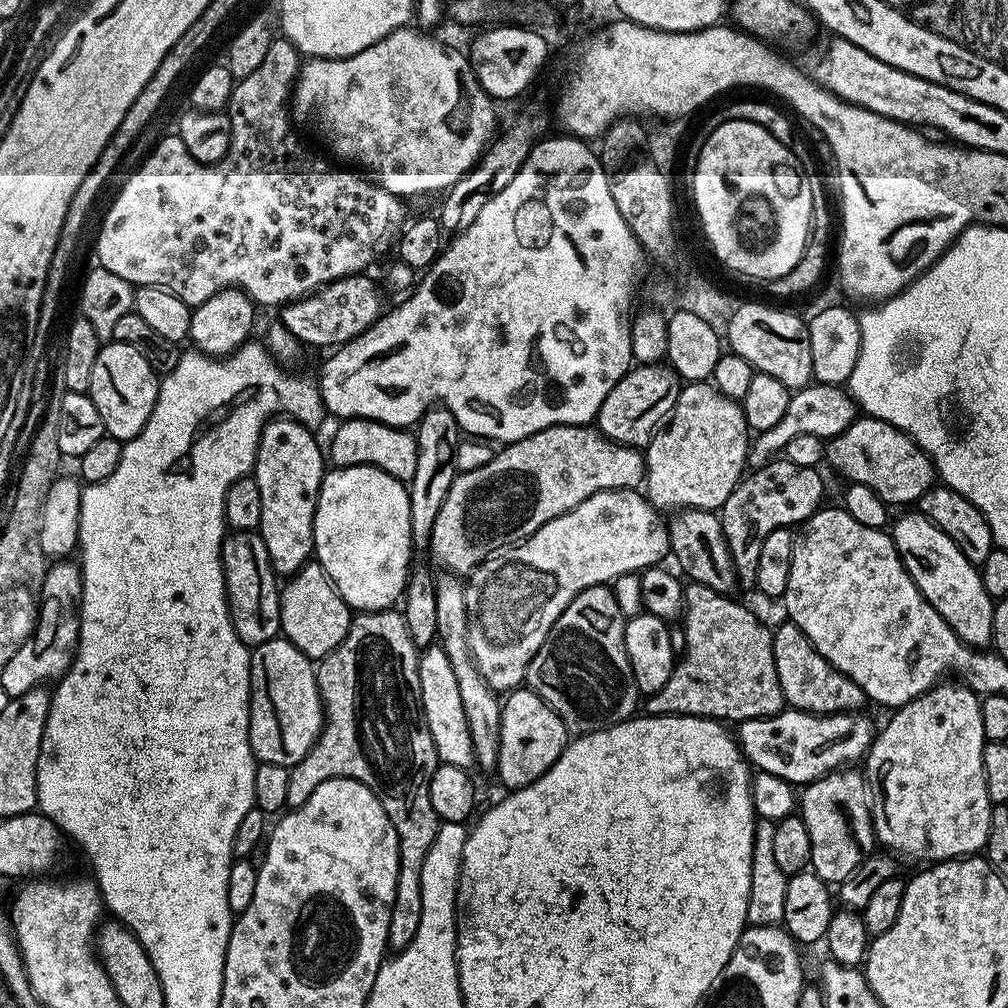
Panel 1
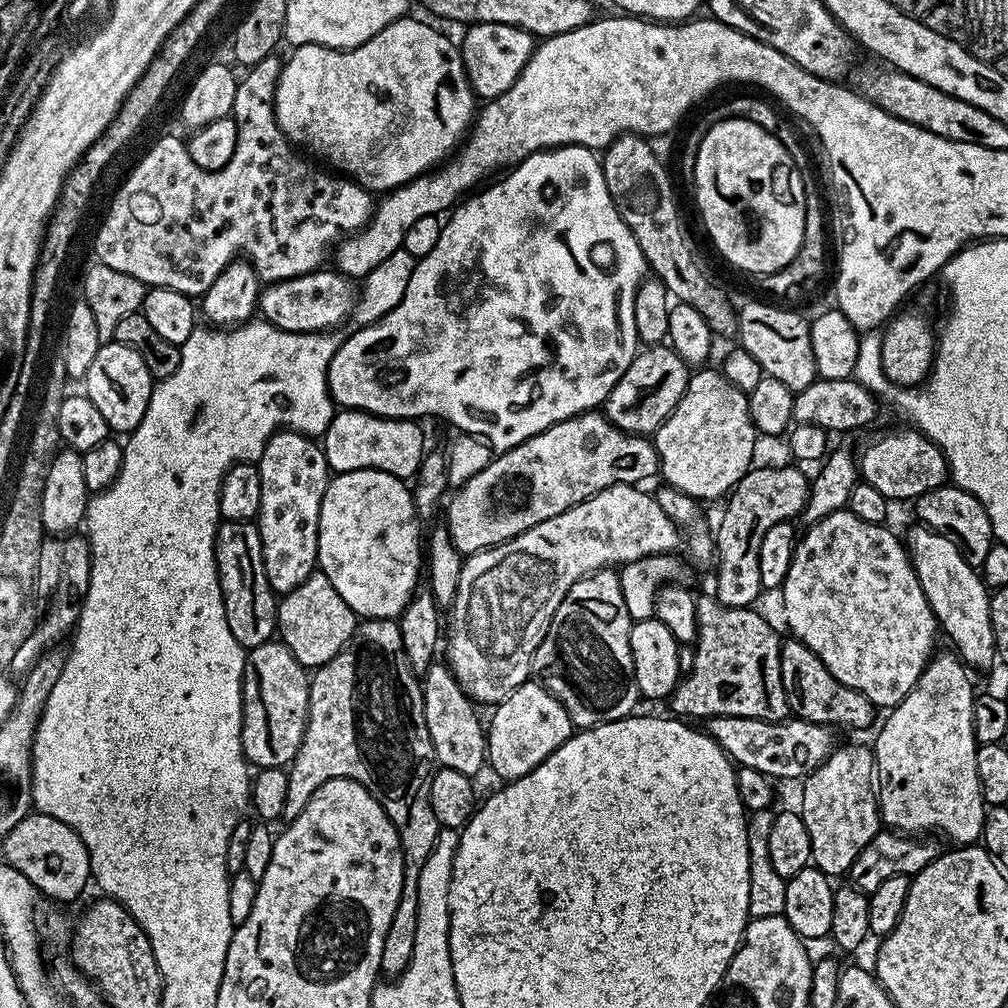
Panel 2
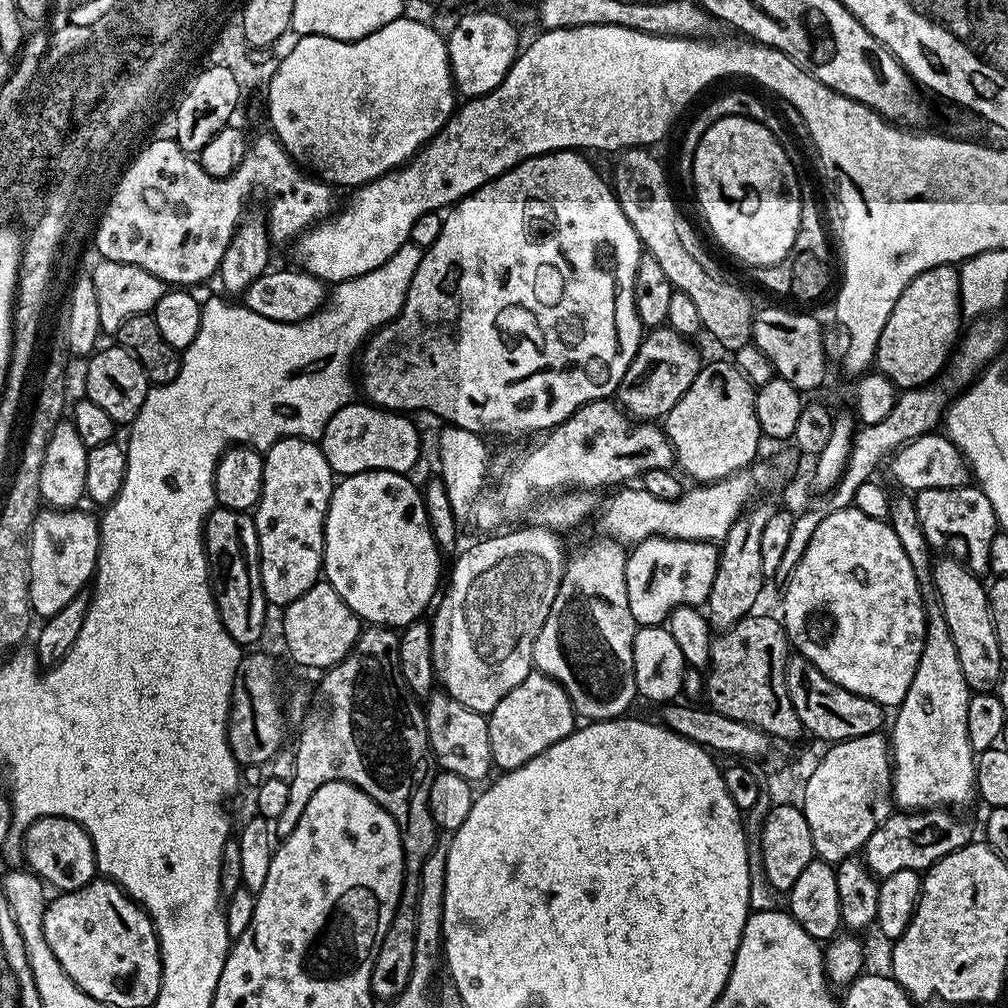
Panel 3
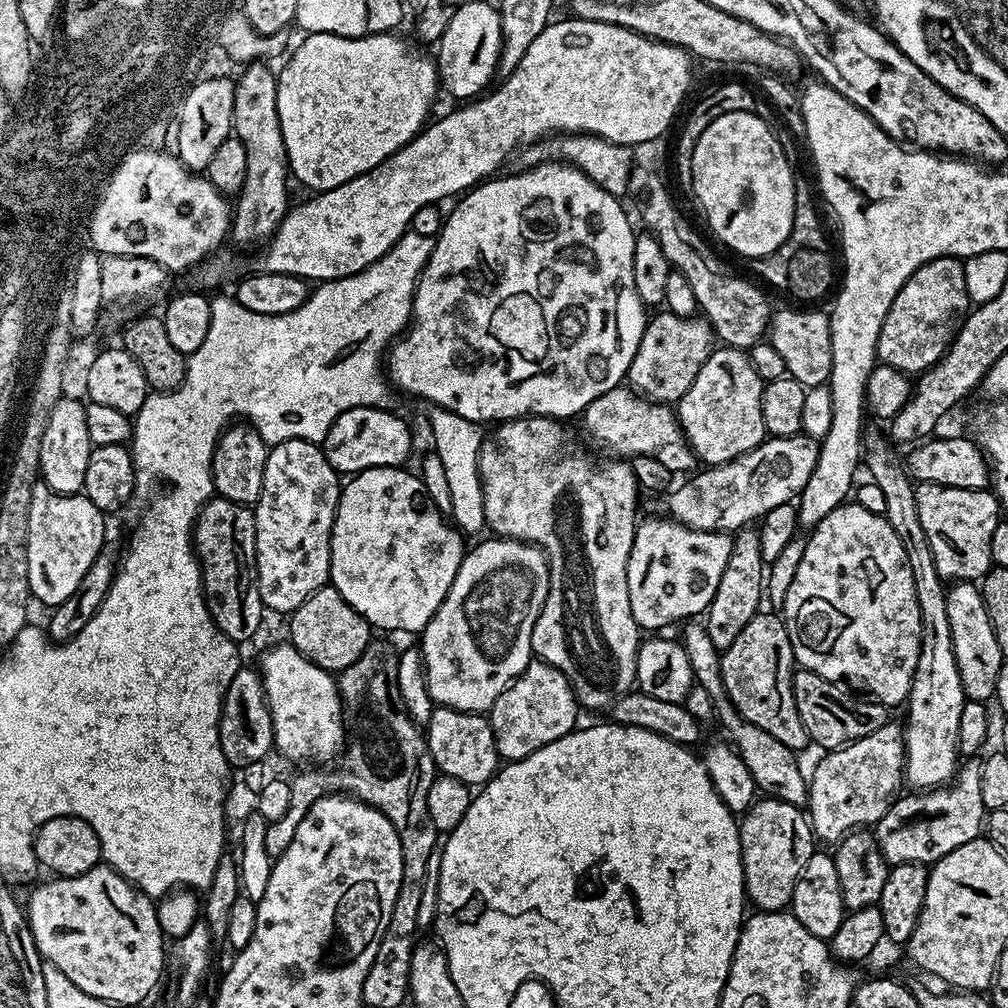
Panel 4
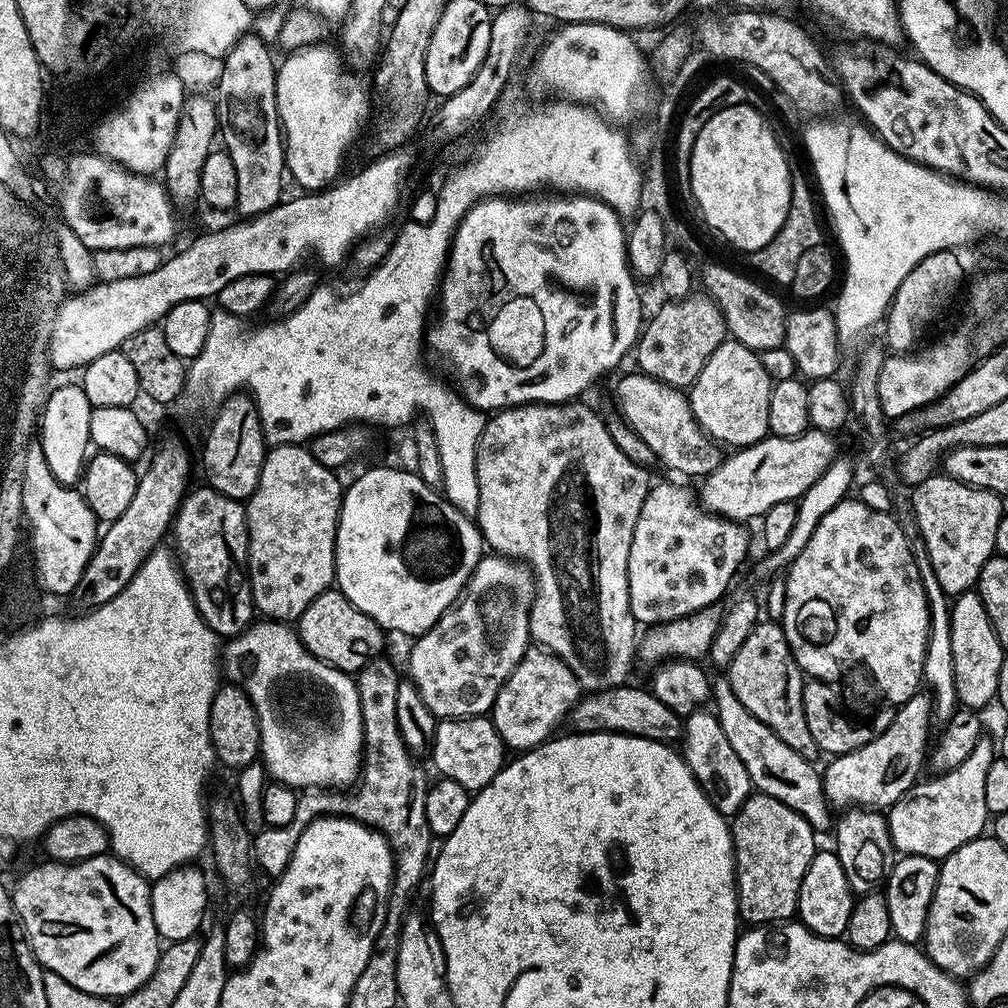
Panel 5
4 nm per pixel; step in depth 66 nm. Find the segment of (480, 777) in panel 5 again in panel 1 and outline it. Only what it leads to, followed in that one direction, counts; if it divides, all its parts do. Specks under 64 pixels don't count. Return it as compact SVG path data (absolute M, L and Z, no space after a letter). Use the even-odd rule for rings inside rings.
M443 646L423 649L418 670L420 701L424 711L424 721L434 738L434 750L439 763L471 769L476 764L474 758L474 738L470 738L470 726L466 723L466 710L462 710L462 694L458 690L458 678L454 678L454 666L446 658Z

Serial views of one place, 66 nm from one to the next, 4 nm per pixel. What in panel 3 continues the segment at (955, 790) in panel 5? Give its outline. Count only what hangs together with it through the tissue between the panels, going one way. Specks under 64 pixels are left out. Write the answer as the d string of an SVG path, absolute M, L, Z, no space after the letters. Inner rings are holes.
M929 810L926 812L897 811L886 817L870 834L864 843L862 859L869 872L877 878L895 874L898 870L914 868L927 870L937 864L946 854L964 847L969 843L968 828L948 810Z

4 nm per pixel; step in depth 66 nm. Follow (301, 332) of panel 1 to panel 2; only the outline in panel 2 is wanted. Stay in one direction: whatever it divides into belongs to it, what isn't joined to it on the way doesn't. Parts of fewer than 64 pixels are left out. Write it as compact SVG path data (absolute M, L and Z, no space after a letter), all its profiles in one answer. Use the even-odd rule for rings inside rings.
M317 270L268 284L261 291L258 312L263 319L283 332L327 332L336 330L344 319L351 317L358 303L358 288L339 270Z

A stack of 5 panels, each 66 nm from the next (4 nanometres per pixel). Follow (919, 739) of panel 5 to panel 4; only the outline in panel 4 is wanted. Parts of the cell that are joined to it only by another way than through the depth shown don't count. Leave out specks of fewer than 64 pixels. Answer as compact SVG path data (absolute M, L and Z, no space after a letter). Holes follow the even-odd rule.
M889 722L874 730L874 734L866 734L866 738L825 751L823 755L807 781L806 812L817 841L839 842L849 832L875 826L897 799L900 783L903 785L906 780L904 730L899 723Z

